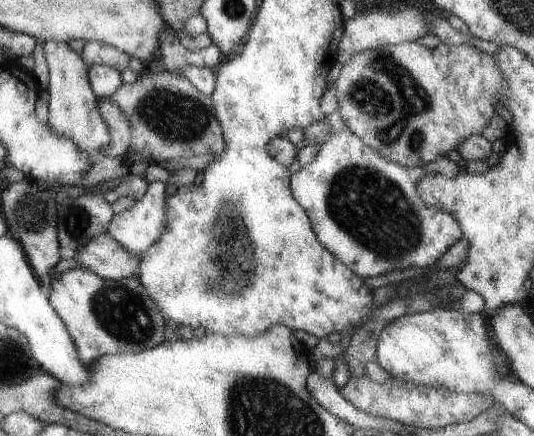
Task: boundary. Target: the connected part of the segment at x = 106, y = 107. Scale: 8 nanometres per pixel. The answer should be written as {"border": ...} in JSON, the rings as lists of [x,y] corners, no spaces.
{"border":[[[110,99],[100,100],[98,110],[110,127],[111,142],[108,145],[108,156],[122,157],[126,155],[131,143],[129,118]]]}

